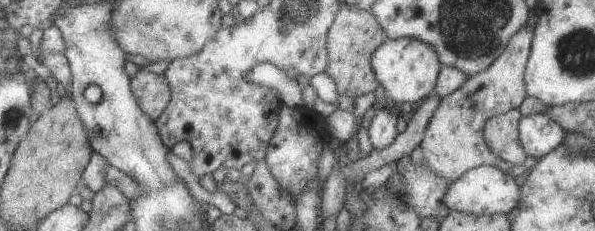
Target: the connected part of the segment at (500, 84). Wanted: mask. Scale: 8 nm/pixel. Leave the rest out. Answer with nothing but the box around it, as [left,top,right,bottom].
[421,23,533,181]

